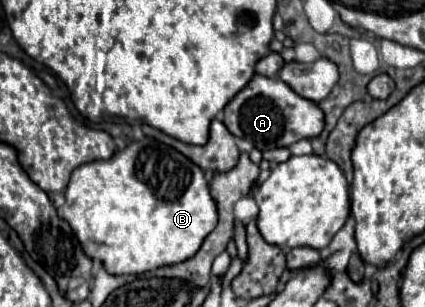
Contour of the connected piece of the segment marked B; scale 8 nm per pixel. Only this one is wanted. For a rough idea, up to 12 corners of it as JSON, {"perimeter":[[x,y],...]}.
{"perimeter":[[152,137],[76,167],[58,215],[112,275],[190,259],[204,171]]}

